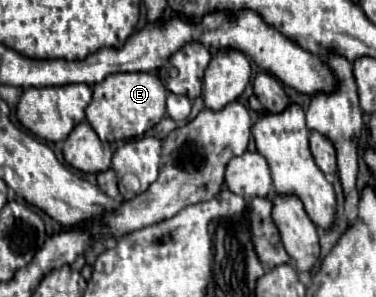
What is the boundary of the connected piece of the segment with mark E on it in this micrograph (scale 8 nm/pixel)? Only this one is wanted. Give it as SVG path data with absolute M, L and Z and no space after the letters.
M118 72L106 76L94 86L92 102L86 108L86 120L102 142L138 138L156 126L166 114L166 86L152 72Z

